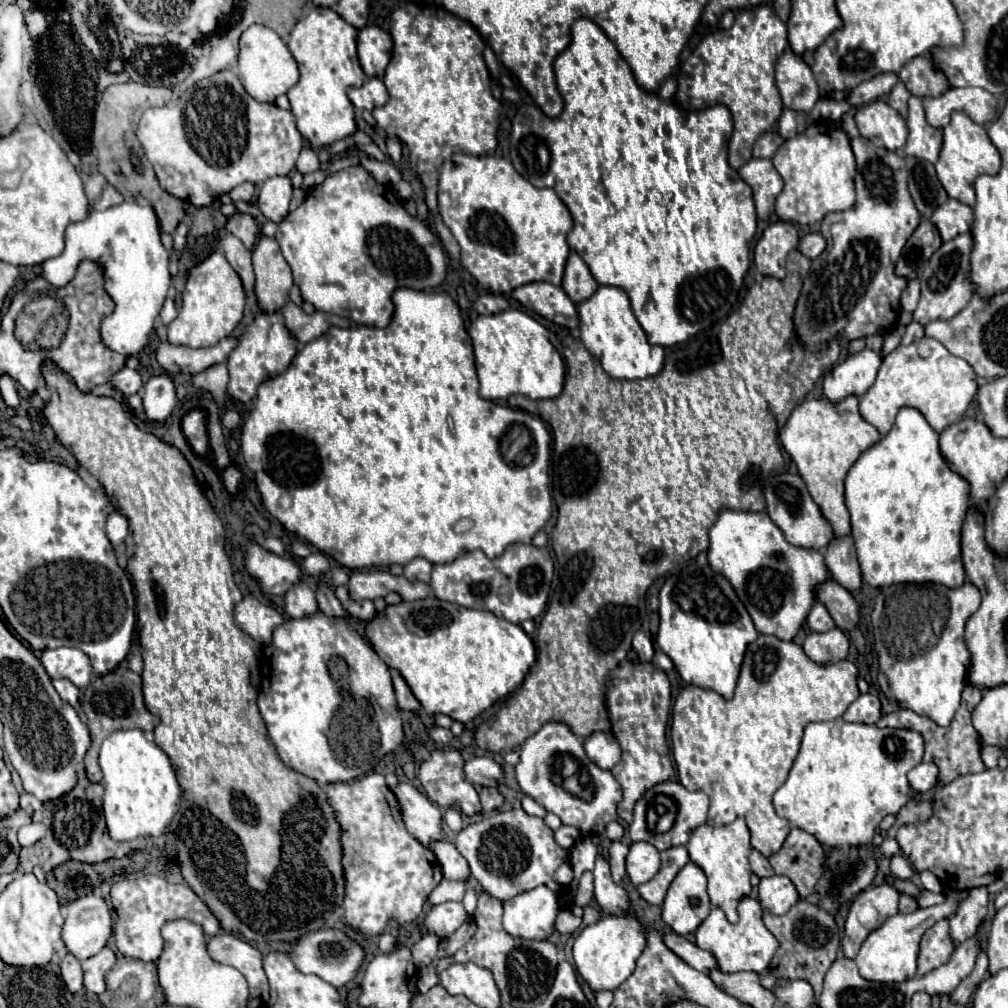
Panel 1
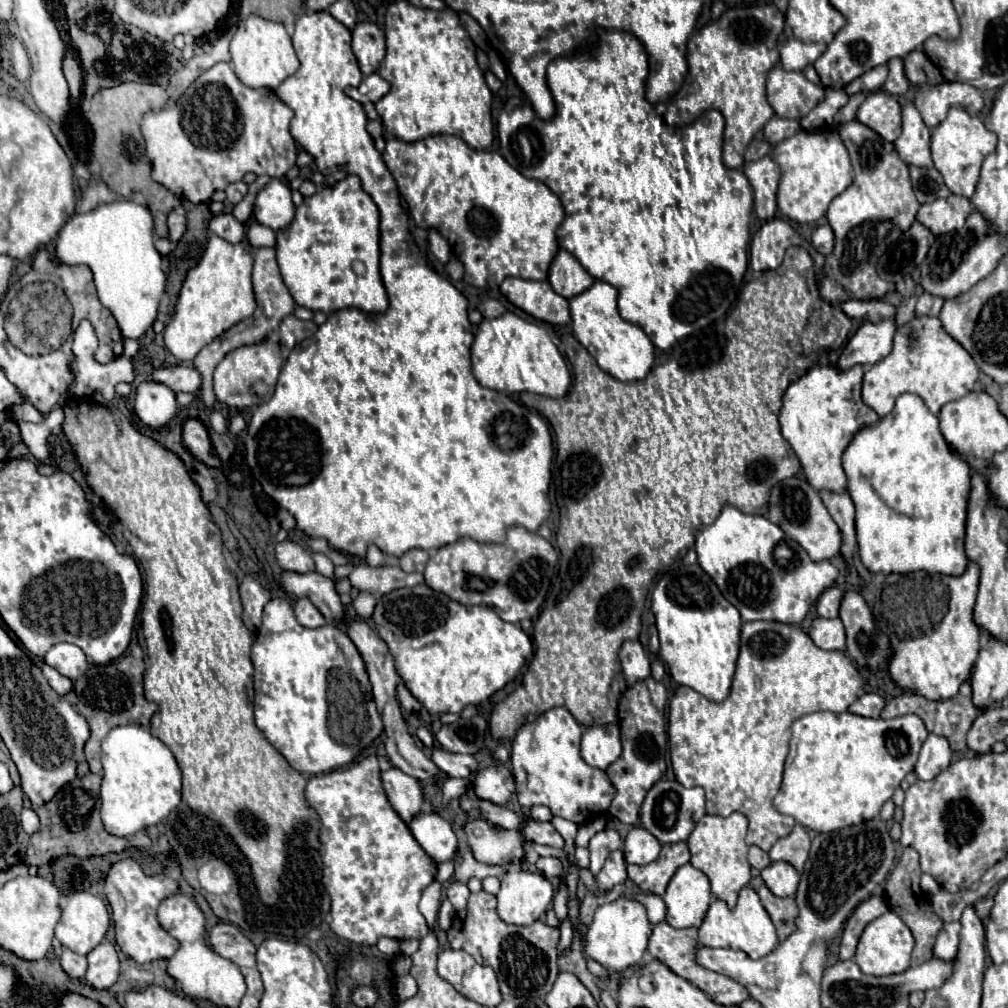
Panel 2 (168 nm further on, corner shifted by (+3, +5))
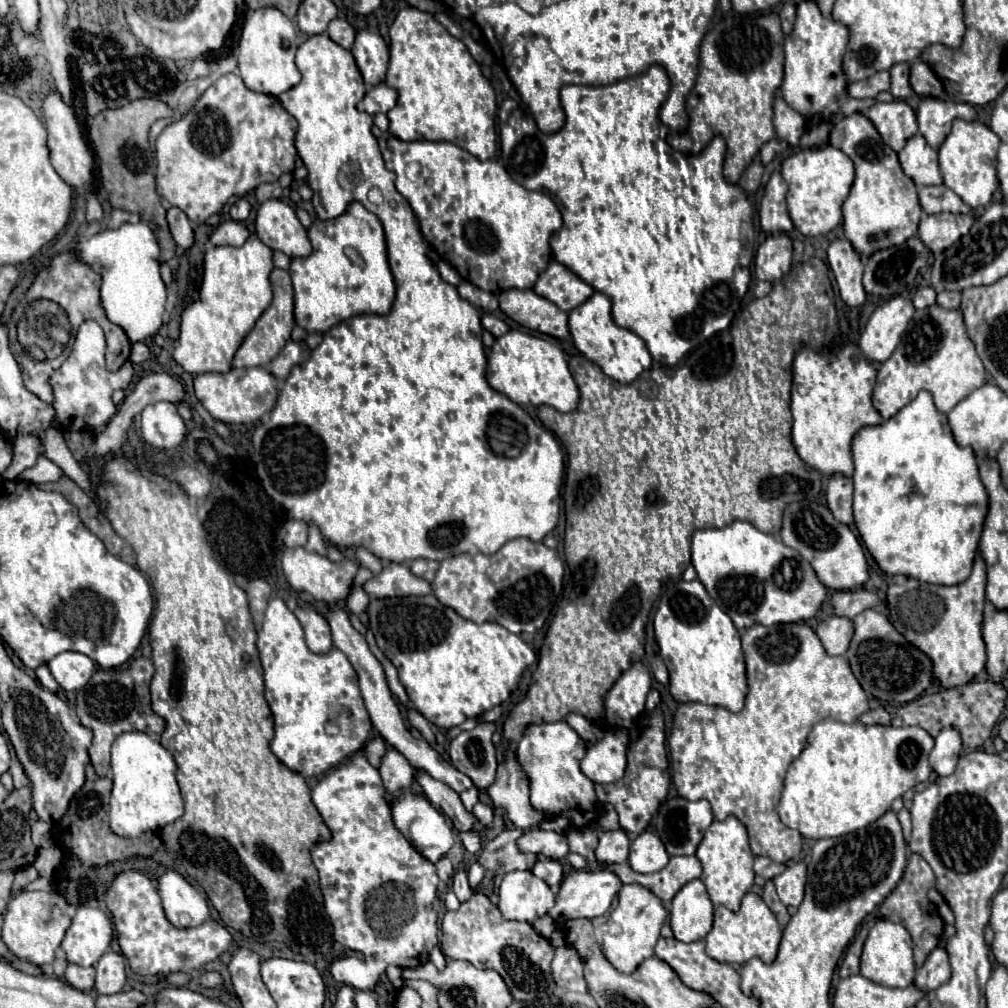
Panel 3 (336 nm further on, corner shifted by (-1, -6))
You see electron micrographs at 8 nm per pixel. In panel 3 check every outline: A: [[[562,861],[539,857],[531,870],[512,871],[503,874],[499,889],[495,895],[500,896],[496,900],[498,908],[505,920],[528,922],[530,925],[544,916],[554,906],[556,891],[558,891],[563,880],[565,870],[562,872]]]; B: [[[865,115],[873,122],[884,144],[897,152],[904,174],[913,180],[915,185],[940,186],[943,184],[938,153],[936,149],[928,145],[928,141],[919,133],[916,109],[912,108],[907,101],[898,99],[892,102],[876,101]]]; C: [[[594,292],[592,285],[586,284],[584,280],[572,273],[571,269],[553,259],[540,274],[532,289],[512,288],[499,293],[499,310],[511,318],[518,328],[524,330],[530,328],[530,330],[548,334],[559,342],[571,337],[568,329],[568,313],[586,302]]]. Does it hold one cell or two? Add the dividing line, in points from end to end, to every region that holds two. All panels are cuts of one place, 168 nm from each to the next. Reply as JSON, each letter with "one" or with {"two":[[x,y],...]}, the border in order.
{"A":{"two":[[530,871],[542,879],[555,892]]},"B":{"two":[[918,133],[912,135],[897,153]]},"C":{"two":[[531,290],[549,299],[567,313]]}}

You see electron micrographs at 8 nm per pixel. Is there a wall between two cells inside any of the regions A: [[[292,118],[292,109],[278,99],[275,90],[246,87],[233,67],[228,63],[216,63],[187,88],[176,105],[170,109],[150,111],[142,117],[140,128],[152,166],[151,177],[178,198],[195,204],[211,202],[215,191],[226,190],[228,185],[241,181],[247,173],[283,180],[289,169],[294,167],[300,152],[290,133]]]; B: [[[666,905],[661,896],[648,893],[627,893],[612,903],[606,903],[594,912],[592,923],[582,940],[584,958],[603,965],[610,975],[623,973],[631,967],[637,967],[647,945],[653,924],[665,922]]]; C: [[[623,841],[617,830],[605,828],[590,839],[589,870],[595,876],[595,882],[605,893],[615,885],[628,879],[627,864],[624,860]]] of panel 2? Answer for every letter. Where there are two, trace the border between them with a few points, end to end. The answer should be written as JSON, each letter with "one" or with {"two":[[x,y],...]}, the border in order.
{"A":"one","B":{"two":[[624,896],[637,900],[644,907],[647,918],[652,924]]},"C":{"two":[[621,849],[616,848],[612,850],[595,875]]}}

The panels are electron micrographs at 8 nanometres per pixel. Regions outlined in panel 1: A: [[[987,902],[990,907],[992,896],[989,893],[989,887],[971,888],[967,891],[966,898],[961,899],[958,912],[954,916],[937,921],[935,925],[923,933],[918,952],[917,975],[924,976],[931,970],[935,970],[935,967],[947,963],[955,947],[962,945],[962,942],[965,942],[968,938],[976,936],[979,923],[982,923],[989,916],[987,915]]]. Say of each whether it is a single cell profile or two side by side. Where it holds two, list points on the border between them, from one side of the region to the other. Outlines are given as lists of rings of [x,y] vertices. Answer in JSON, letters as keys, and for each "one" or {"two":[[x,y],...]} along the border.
{"A":{"two":[[948,919],[948,933],[955,946]]}}

